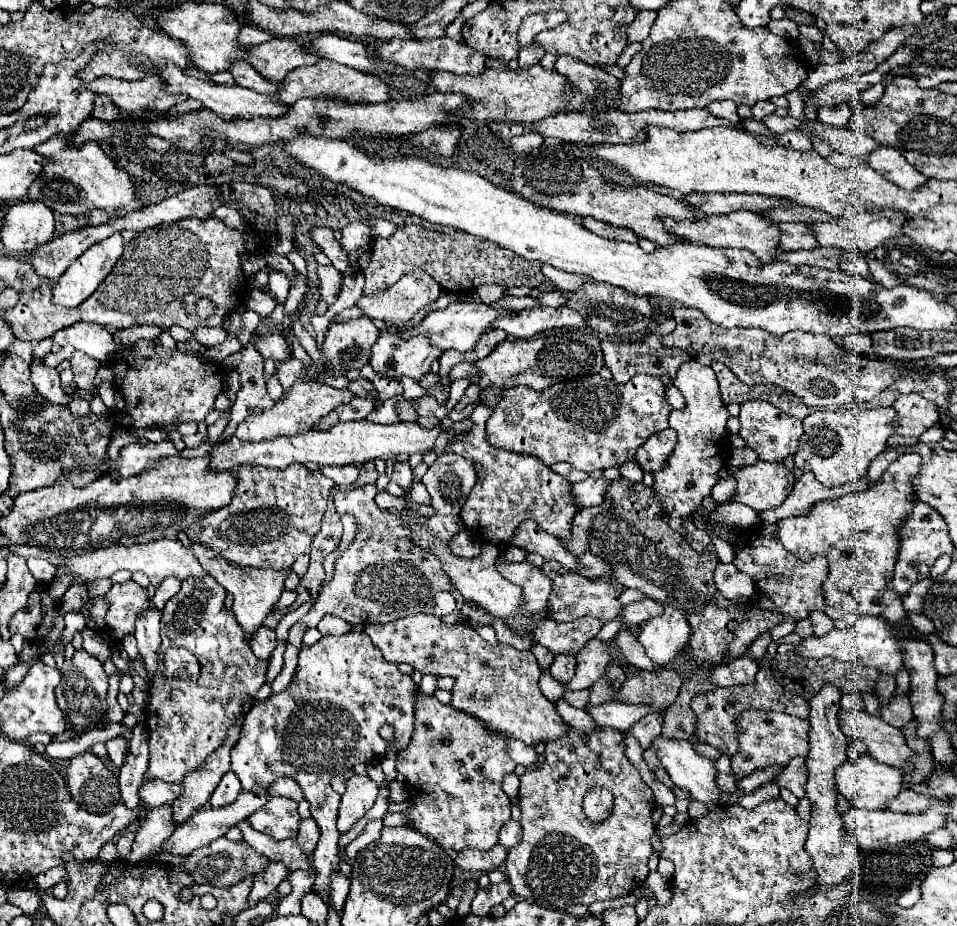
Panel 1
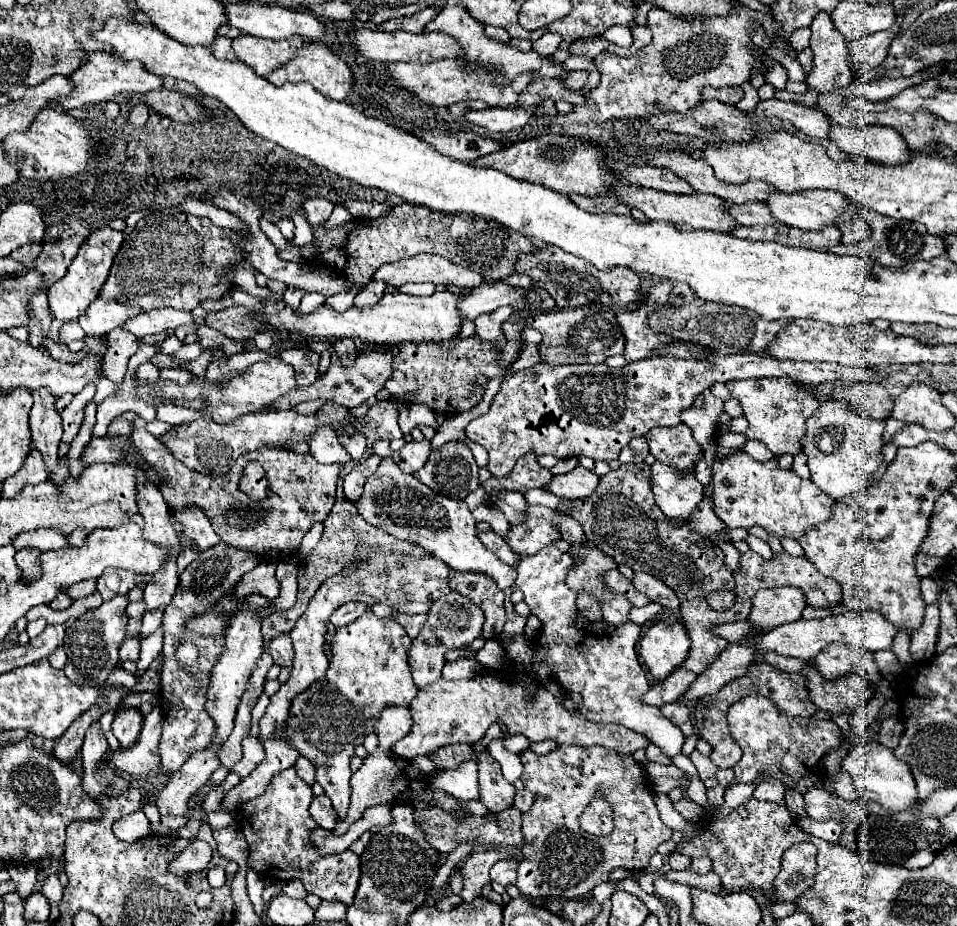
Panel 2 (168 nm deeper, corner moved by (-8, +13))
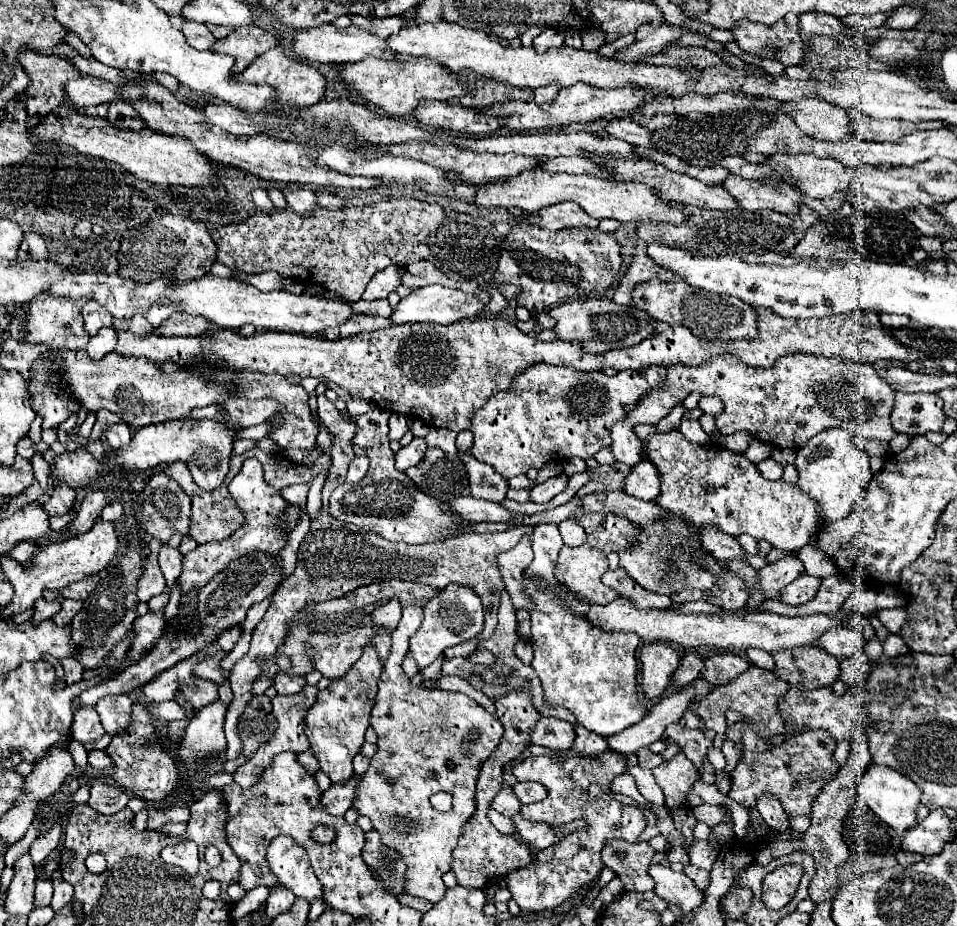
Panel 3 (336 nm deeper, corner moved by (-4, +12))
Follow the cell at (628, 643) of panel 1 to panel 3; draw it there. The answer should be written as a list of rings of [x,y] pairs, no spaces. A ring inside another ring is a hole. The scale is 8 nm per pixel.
[[[589,543],[581,547],[563,545],[555,577],[563,583],[579,601],[607,605],[619,597],[613,589],[601,583],[601,575],[607,571],[607,555],[593,549]]]

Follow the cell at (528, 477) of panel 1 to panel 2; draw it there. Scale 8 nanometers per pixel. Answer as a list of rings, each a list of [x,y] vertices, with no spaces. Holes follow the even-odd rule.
[[[527,454],[519,458],[513,472],[507,478],[489,478],[483,482],[483,488],[487,490],[489,498],[493,498],[499,490],[519,490],[527,492],[531,488],[545,488],[551,478],[551,472],[547,468],[541,468],[537,464],[535,454]]]

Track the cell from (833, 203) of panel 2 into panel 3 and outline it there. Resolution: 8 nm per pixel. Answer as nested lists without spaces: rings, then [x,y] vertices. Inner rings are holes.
[[[729,175],[723,181],[723,189],[727,189],[745,211],[777,211],[783,215],[799,215],[801,207],[801,191],[785,185],[785,183],[759,183],[755,179],[743,179],[737,175]]]

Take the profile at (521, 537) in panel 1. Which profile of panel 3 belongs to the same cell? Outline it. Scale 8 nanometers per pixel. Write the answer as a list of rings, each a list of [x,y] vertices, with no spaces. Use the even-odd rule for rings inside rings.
[[[459,453],[459,455],[463,459],[463,463],[467,463],[471,495],[477,499],[503,503],[507,499],[507,491],[509,491],[507,479],[503,479],[499,473],[495,473],[491,465],[481,463],[471,455],[463,455],[463,453]]]

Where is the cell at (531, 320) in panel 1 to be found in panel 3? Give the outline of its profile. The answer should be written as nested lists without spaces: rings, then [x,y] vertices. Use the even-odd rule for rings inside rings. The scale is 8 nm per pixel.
[[[429,285],[415,289],[409,297],[403,297],[397,309],[391,315],[393,325],[403,325],[403,323],[439,323],[439,325],[451,325],[461,319],[475,317],[477,313],[483,311],[483,307],[491,301],[489,291],[477,291],[477,293],[463,293],[459,289],[443,287],[443,285]]]

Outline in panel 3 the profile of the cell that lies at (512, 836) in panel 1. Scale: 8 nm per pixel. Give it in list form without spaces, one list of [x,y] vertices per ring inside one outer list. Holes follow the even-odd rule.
[[[515,783],[513,785],[515,795],[519,797],[521,805],[529,805],[529,803],[537,803],[543,801],[547,797],[547,791],[543,785],[539,783]]]

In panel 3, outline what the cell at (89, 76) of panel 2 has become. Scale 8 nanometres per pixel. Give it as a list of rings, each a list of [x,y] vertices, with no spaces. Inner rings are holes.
[[[25,51],[19,61],[31,75],[31,87],[25,91],[31,93],[31,99],[27,99],[25,109],[37,117],[49,115],[55,107],[69,105],[65,83],[87,77],[77,71],[69,59],[59,55],[39,55],[37,51]]]

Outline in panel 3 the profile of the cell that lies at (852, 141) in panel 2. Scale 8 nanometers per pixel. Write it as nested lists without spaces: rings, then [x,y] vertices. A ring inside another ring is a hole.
[[[801,99],[795,103],[783,103],[781,113],[793,117],[799,129],[819,141],[839,143],[853,135],[853,125],[847,113],[839,107],[831,107],[821,99]]]

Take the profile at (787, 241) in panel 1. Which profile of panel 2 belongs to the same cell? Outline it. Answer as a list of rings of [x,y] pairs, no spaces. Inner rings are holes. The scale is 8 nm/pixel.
[[[745,202],[745,204],[727,204],[727,212],[733,220],[743,226],[757,226],[757,224],[773,224],[775,218],[771,216],[769,208],[763,202]]]

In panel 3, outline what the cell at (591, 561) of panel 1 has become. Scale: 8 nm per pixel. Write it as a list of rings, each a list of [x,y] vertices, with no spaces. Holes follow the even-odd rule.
[[[459,497],[449,503],[451,511],[455,515],[463,515],[463,519],[471,519],[471,523],[481,523],[481,521],[513,521],[513,519],[523,519],[527,515],[523,513],[511,513],[499,503],[491,503],[485,499],[475,499],[475,497]]]

